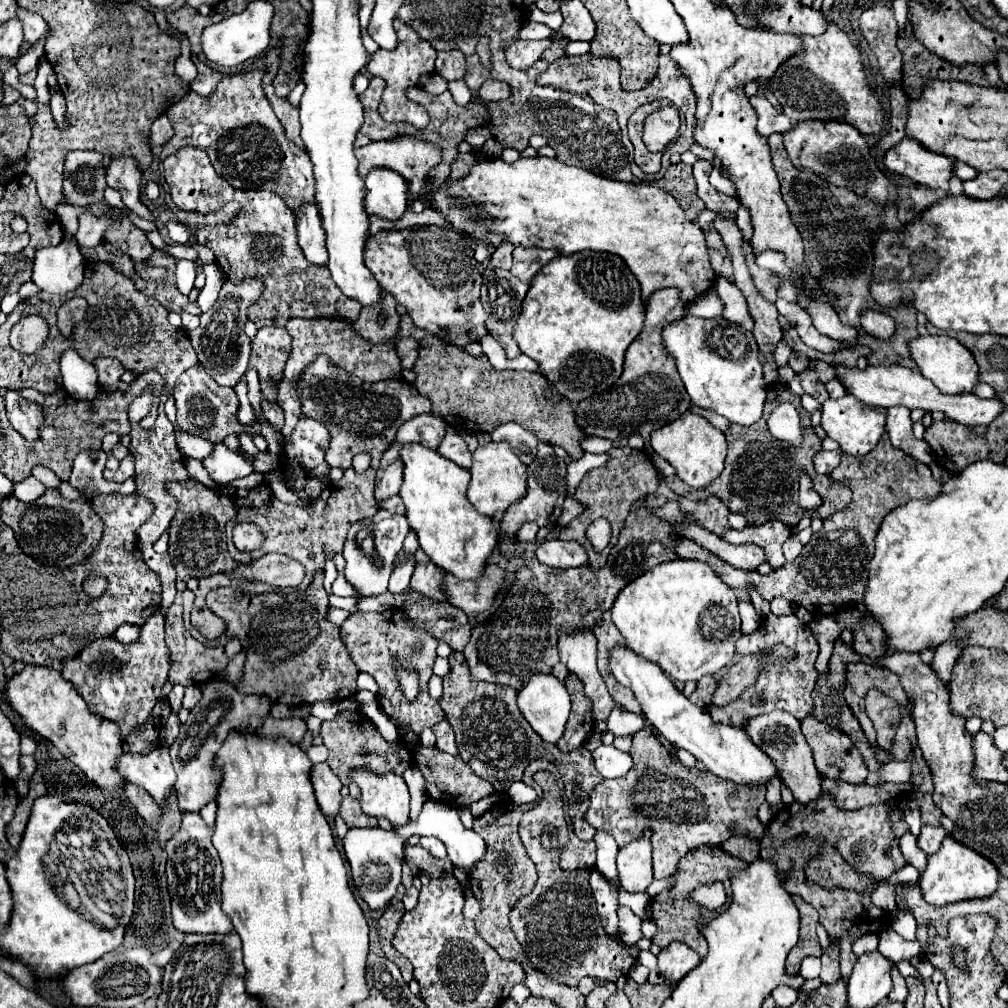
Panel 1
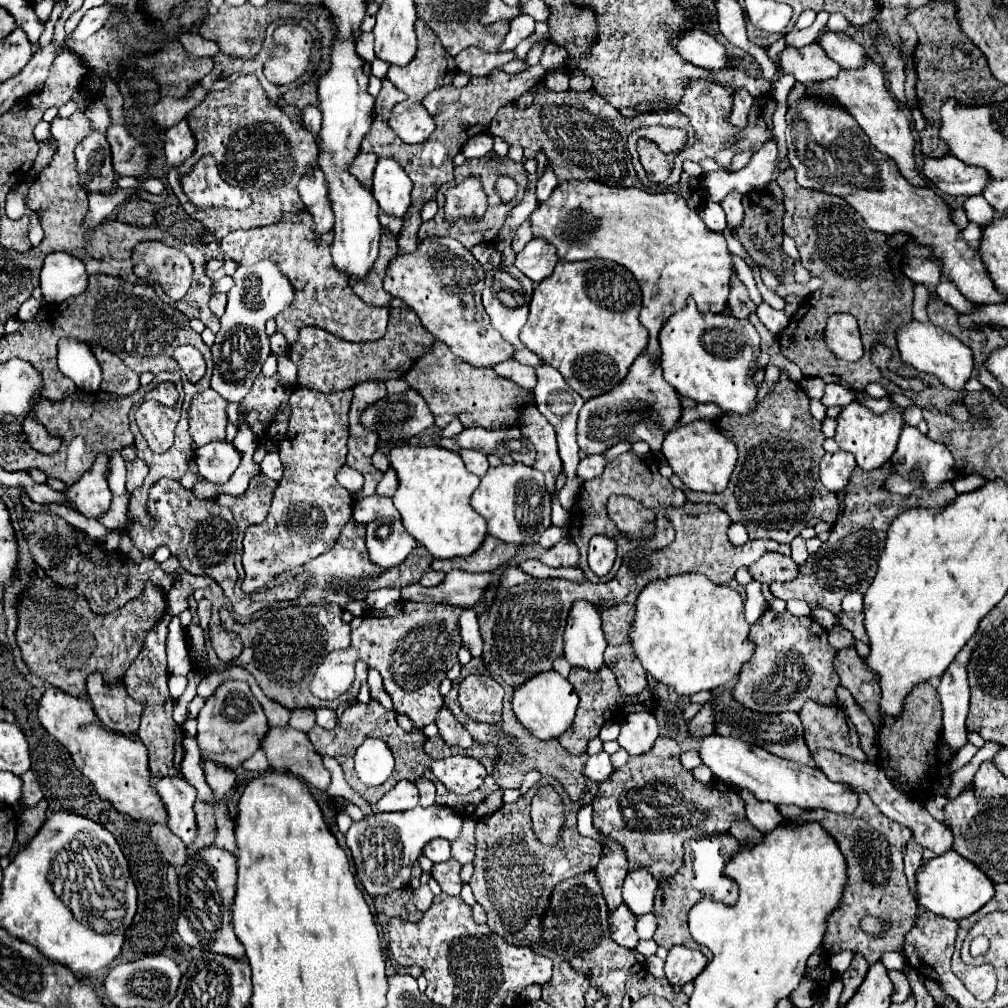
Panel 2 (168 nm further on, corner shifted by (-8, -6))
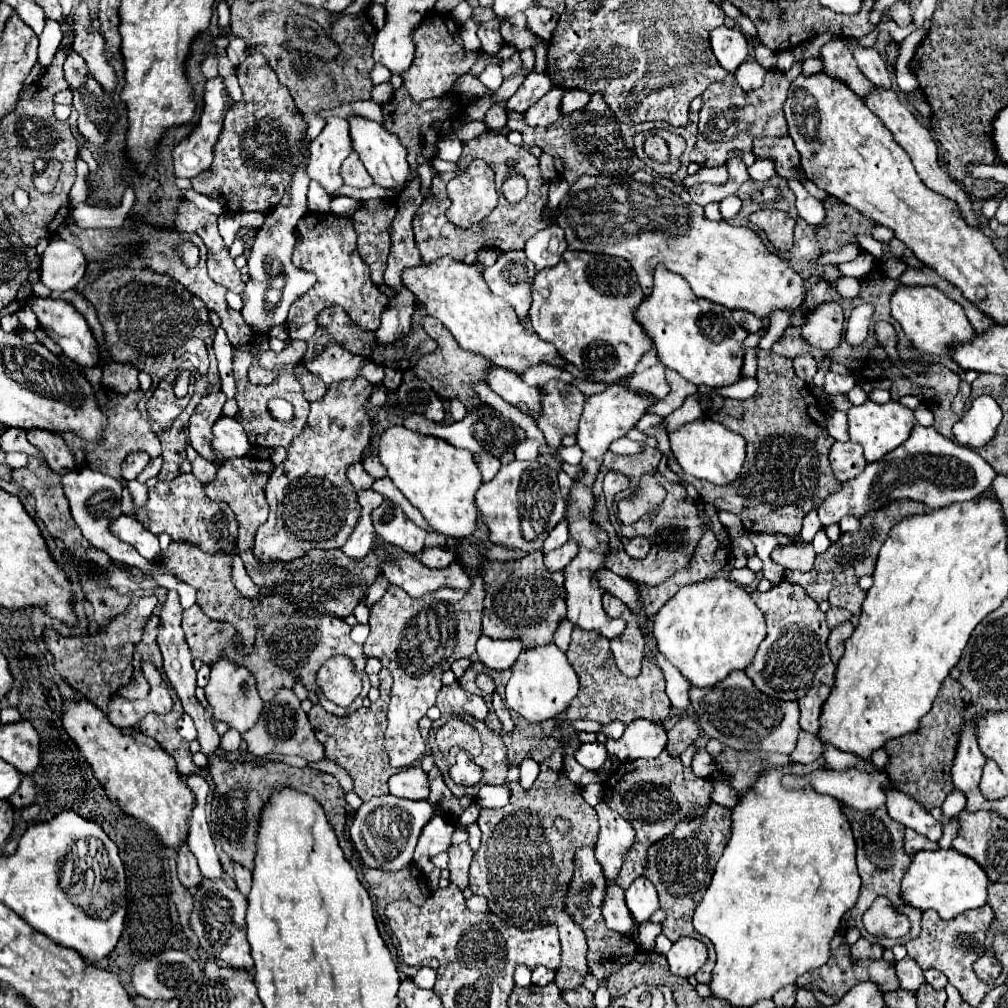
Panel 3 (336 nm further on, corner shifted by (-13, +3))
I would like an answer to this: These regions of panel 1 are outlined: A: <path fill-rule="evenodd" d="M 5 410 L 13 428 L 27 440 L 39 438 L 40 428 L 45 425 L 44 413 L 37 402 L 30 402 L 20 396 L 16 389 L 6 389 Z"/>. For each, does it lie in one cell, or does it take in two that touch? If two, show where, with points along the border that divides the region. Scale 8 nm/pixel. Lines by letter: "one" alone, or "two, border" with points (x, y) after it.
A: one

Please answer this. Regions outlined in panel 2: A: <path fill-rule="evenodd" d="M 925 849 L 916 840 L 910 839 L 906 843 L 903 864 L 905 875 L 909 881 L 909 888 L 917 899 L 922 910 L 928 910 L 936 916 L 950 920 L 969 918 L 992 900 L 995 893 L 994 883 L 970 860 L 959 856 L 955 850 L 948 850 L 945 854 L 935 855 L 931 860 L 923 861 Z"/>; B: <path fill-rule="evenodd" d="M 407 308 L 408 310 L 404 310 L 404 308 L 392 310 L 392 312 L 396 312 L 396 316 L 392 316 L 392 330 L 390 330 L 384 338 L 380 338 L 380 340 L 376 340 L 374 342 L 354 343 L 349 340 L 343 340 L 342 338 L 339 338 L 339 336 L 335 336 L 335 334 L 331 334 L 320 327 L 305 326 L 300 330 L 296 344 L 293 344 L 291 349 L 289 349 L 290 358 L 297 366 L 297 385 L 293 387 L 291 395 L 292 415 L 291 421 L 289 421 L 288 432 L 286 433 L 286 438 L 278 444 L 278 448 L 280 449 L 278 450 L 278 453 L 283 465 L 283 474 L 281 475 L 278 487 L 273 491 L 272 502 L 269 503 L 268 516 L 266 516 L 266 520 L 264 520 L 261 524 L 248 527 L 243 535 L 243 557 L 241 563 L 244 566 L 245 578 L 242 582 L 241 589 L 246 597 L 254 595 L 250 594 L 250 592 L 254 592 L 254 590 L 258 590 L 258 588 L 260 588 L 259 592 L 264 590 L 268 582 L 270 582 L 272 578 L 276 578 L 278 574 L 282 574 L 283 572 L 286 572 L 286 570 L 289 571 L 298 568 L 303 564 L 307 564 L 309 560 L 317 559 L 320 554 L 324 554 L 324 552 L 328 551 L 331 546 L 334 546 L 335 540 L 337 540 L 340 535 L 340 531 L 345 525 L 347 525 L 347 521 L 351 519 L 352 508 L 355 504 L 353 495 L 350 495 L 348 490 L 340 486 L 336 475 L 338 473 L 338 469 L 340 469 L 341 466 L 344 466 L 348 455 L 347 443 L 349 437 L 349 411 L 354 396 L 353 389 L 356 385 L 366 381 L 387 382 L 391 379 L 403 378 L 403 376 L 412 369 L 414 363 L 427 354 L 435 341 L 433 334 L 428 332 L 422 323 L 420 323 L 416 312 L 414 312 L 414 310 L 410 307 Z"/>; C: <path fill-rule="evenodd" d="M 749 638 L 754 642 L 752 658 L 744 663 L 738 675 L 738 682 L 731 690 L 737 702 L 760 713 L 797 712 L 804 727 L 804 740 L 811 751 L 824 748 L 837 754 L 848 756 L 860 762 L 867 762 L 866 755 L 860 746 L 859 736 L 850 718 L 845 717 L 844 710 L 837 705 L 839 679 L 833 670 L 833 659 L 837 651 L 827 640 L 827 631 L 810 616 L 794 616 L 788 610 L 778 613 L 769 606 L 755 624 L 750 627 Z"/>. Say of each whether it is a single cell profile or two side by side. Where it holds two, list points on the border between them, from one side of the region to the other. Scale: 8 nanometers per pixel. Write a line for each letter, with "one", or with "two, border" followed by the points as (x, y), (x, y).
A: two, border (923, 861), (914, 873), (914, 893)
B: two, border (297, 385), (310, 386), (313, 389), (319, 390), (352, 389)
C: two, border (836, 705), (808, 699), (798, 712)

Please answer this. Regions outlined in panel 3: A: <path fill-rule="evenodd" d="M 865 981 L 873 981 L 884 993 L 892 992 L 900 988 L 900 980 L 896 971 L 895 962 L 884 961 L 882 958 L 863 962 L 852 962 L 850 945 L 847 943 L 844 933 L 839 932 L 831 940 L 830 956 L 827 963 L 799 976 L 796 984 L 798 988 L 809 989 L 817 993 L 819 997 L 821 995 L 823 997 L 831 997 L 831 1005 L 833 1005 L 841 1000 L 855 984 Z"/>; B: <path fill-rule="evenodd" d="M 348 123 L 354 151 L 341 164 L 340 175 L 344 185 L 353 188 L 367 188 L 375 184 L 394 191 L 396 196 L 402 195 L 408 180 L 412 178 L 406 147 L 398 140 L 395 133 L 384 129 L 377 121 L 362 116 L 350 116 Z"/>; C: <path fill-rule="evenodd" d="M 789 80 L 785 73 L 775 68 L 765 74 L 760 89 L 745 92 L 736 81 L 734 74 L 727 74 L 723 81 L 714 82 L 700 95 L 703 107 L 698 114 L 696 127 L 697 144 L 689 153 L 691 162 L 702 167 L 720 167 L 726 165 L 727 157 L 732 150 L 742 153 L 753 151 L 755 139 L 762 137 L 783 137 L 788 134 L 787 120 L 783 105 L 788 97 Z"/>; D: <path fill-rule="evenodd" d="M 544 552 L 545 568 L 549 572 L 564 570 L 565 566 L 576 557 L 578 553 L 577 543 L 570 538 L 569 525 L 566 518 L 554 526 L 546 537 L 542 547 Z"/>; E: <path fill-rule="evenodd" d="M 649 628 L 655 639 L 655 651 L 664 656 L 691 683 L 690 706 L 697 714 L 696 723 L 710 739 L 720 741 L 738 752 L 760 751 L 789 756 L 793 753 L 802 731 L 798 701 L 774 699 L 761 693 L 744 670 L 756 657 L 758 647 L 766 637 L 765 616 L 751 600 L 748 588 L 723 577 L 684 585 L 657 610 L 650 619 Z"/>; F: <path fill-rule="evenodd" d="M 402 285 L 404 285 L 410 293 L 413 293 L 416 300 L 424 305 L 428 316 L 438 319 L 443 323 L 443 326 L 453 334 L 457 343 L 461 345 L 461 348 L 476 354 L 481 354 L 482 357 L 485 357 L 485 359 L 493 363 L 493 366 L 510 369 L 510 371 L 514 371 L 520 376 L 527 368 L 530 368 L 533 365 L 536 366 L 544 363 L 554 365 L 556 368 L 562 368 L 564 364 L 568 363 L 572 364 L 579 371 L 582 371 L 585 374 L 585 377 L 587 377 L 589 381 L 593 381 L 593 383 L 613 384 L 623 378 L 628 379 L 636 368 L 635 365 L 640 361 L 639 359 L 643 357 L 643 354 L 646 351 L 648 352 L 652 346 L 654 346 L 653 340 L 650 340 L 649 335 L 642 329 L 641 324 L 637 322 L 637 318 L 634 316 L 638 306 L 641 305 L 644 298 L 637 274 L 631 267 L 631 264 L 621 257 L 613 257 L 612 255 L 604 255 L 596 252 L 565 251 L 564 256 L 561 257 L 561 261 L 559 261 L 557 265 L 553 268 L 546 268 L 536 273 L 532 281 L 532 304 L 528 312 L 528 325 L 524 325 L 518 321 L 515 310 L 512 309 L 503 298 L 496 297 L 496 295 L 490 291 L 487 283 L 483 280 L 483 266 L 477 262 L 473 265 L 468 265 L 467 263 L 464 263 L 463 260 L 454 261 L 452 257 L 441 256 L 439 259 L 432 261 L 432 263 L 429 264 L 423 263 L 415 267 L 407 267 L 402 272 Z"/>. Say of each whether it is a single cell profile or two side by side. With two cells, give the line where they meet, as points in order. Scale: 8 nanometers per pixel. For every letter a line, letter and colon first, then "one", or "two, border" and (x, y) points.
A: one
B: two, border (354, 151), (359, 155), (362, 164), (374, 183)
C: one
D: two, border (569, 537), (561, 546), (544, 553)
E: two, border (743, 670), (733, 670), (710, 686), (692, 686)
F: two, border (528, 324), (541, 339), (551, 343), (566, 362)

